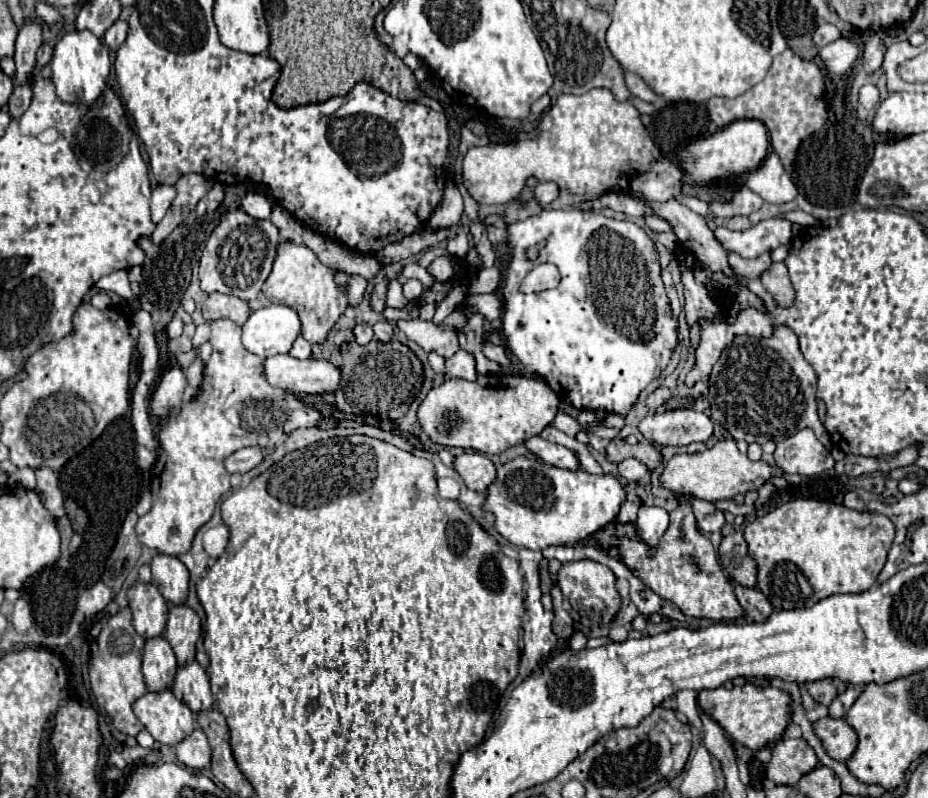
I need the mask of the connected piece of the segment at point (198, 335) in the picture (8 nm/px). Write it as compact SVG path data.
M203 323L203 325L199 325L197 327L197 331L195 331L195 335L191 337L191 343L193 343L193 347L197 349L197 347L201 347L207 339L209 339L209 333L211 333L211 329L209 329L209 323Z

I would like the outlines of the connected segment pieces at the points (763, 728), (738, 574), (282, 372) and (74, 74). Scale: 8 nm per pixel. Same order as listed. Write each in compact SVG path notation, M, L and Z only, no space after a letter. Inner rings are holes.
M745 685L745 687L717 687L717 689L705 689L697 693L697 705L699 709L709 715L715 723L719 723L727 735L749 747L759 749L767 745L769 741L775 741L781 737L781 733L787 727L787 713L789 709L789 695L777 687L757 687L757 685Z
M735 531L721 539L719 545L719 561L721 567L743 587L755 587L757 583L757 567L755 561L747 555L747 543L741 531Z
M273 355L263 361L263 375L269 385L291 391L323 395L335 391L341 381L341 371L329 361L295 359L291 355Z
M73 31L63 35L63 39L53 49L51 59L51 79L57 87L57 97L65 103L73 105L91 105L95 103L109 79L111 73L111 61L109 61L109 49L97 39L91 31Z

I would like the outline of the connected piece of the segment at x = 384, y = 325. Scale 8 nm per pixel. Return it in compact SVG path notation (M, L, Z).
M389 321L375 323L373 331L375 331L375 339L377 341L391 341L391 337L393 337L393 325Z

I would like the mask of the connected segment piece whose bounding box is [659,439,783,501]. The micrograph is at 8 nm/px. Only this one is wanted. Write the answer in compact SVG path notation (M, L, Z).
M723 439L711 449L703 453L677 453L663 465L663 473L659 475L661 487L677 493L677 495L693 495L705 501L717 501L735 497L737 493L747 493L749 489L759 489L771 475L783 475L779 467L769 467L763 461L751 461L745 453L737 449L733 439Z

